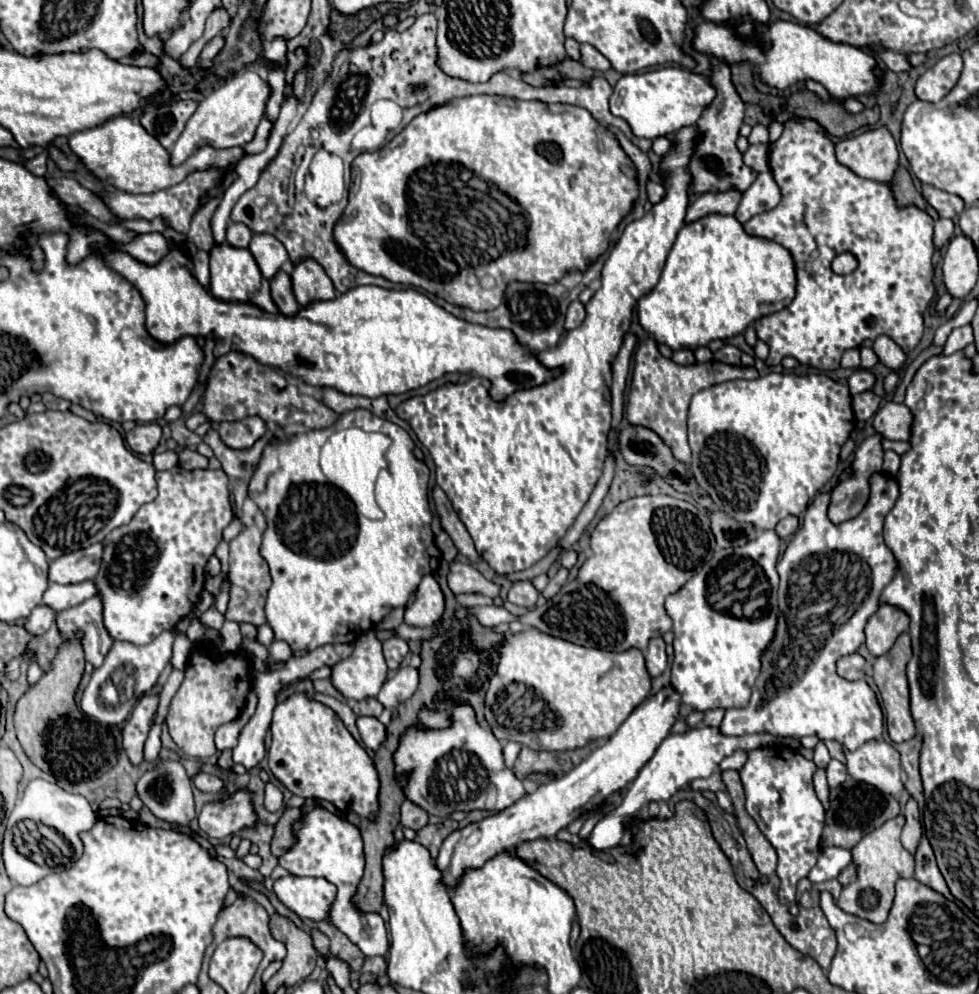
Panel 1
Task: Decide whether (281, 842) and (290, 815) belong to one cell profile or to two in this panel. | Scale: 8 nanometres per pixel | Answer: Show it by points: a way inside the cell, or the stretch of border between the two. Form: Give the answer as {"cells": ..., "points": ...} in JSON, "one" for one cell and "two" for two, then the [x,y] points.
{"cells":"one","points":[[284,829]]}

